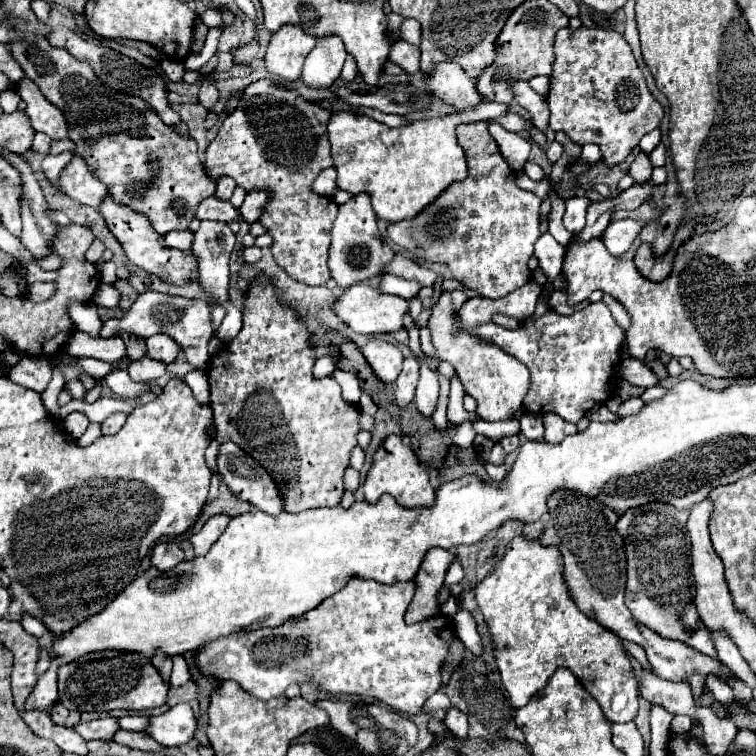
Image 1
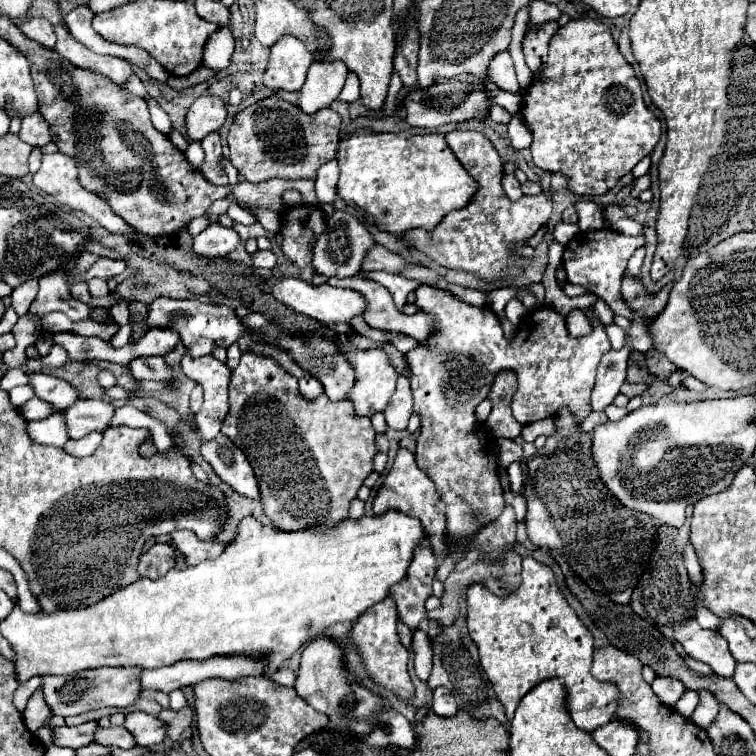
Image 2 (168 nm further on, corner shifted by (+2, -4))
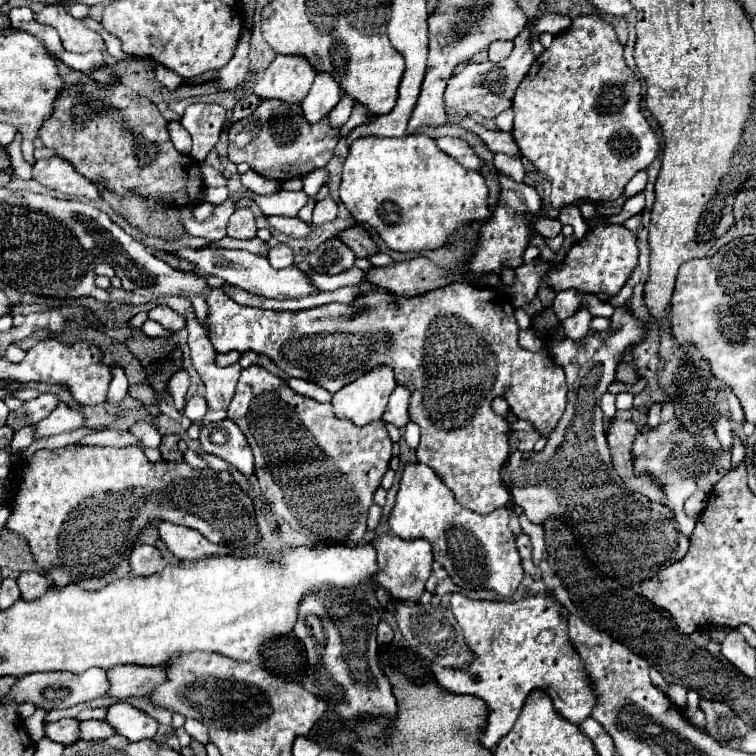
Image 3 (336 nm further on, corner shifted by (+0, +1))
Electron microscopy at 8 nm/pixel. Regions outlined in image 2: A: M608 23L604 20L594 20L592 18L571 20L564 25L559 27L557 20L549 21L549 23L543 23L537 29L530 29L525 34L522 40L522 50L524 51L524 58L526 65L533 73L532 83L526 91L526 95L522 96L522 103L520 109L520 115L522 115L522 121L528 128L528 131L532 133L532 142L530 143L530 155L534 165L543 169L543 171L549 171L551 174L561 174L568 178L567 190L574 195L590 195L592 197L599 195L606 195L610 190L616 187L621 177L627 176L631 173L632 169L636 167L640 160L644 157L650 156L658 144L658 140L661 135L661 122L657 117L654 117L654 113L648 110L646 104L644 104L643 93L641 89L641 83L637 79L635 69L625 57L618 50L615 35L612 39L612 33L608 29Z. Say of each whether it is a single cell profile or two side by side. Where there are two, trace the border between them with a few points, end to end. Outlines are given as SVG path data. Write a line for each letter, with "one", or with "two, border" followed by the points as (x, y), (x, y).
A: two, border (559, 27), (549, 40), (545, 66), (542, 70), (533, 73)

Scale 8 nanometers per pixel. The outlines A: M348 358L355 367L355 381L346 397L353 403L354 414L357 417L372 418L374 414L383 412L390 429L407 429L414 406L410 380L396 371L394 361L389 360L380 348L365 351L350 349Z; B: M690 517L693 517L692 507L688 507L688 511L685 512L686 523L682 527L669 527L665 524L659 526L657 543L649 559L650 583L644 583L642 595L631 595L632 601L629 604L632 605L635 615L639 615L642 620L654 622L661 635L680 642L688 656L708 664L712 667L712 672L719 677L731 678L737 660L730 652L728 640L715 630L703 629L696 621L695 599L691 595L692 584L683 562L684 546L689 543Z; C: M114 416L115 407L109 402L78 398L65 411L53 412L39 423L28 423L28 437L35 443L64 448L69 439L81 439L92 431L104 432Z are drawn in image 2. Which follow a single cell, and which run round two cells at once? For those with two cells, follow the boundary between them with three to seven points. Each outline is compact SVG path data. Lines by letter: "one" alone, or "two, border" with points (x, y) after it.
A: two, border (400, 375), (396, 380), (393, 393), (389, 397), (383, 412)
B: one
C: two, border (63, 411), (65, 428), (69, 438)

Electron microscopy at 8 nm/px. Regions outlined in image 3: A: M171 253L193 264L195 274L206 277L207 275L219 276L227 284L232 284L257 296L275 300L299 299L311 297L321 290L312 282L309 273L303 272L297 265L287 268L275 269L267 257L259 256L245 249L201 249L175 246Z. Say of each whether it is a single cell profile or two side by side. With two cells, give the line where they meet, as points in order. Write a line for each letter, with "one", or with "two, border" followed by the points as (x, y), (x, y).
A: one

